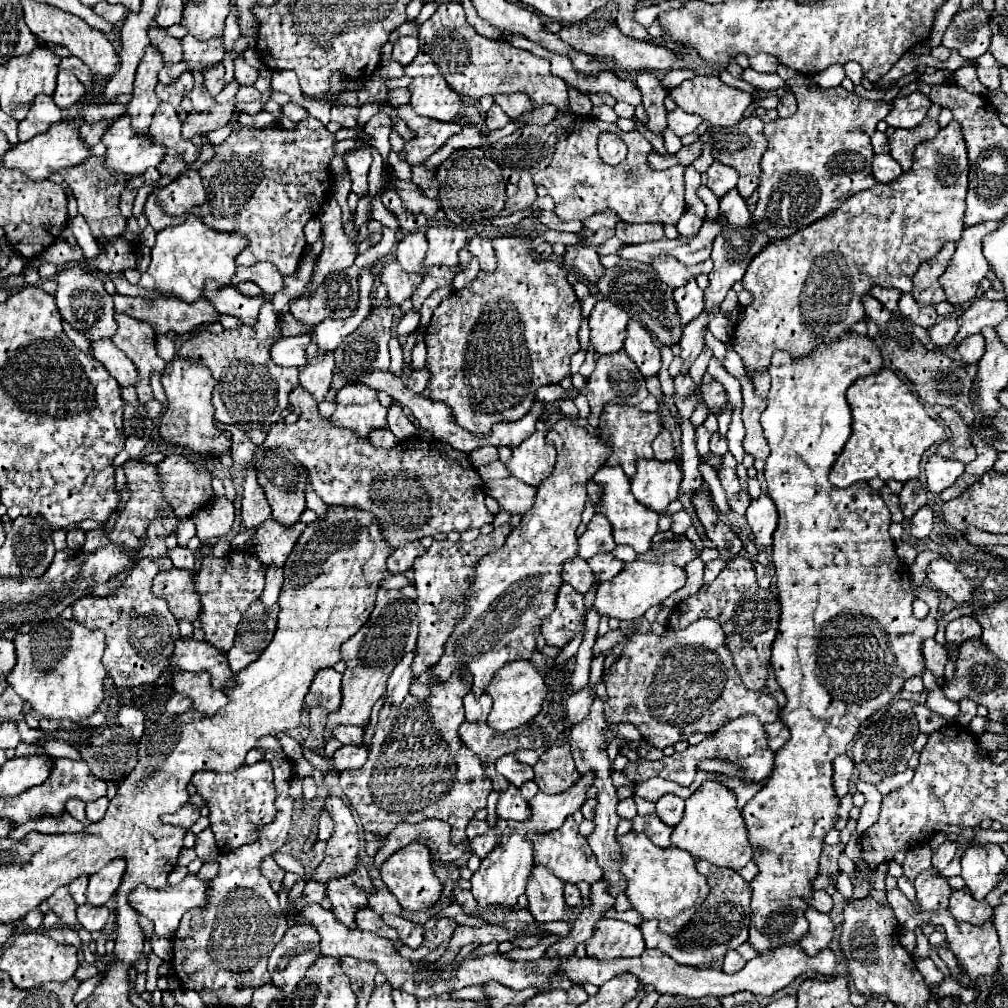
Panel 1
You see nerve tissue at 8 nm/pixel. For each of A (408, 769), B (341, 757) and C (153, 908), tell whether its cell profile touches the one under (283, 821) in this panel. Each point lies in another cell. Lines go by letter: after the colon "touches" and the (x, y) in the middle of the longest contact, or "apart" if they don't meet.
A: apart
B: apart
C: touches (207, 897)

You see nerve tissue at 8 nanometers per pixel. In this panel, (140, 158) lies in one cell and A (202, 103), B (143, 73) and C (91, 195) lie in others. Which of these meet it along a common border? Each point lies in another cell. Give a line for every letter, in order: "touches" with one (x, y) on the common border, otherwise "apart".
A: apart
B: touches (132, 127)
C: touches (112, 169)

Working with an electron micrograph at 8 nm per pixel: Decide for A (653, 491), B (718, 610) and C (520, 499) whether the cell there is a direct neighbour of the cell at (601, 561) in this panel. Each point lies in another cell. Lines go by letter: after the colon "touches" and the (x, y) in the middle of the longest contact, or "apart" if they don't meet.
A: apart
B: apart
C: apart

